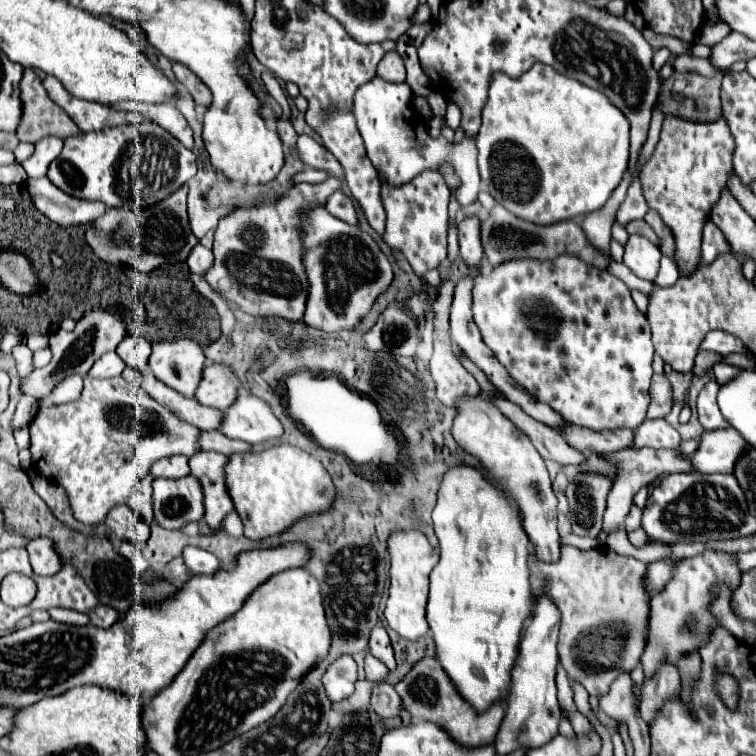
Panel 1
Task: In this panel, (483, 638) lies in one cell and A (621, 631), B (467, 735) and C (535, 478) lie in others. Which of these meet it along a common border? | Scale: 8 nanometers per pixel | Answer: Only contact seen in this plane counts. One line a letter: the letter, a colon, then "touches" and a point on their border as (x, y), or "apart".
A: touches (529, 576)
B: touches (459, 693)
C: touches (519, 518)

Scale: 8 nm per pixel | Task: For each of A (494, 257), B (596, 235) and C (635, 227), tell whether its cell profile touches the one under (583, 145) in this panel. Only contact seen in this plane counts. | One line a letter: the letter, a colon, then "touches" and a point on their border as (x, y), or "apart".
A: touches (532, 221)
B: touches (607, 199)
C: apart

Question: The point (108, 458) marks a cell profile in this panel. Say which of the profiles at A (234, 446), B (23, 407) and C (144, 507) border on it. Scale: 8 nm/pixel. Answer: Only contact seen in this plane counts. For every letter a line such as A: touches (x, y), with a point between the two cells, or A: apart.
A: touches (198, 440)
B: touches (34, 415)
C: touches (135, 485)

